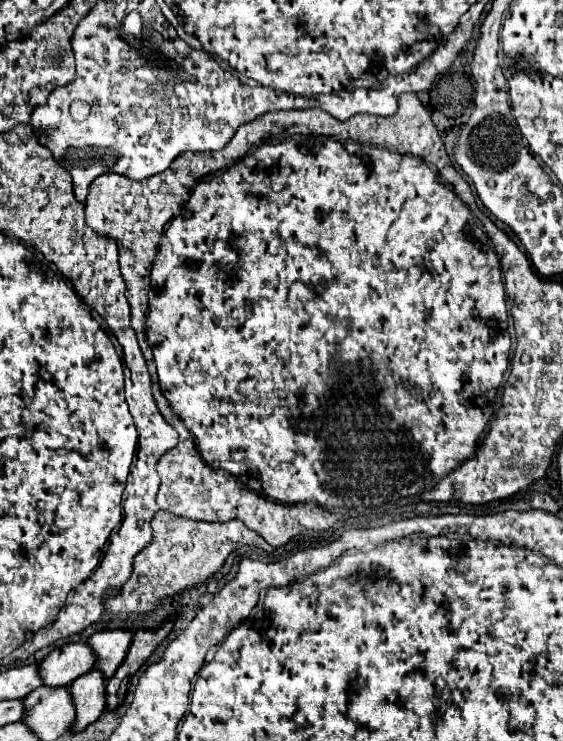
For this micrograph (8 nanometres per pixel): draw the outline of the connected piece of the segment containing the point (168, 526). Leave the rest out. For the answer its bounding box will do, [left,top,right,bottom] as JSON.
[103,510,275,620]

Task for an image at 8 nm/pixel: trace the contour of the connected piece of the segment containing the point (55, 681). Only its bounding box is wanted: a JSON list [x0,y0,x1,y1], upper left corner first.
[39,642,95,688]

